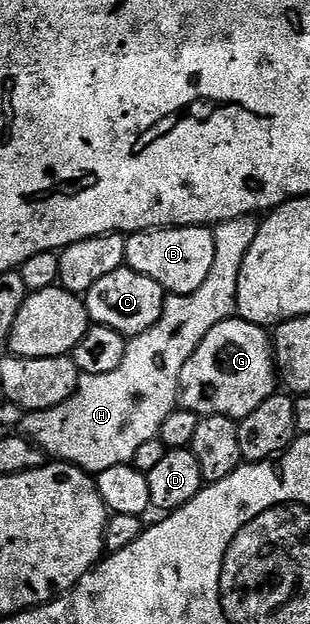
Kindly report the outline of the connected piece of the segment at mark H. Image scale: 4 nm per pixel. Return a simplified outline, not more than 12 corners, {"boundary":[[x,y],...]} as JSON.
{"boundary":[[258,218],[213,229],[199,291],[166,296],[111,375],[80,374],[20,436],[90,475],[130,464],[236,314]]}

